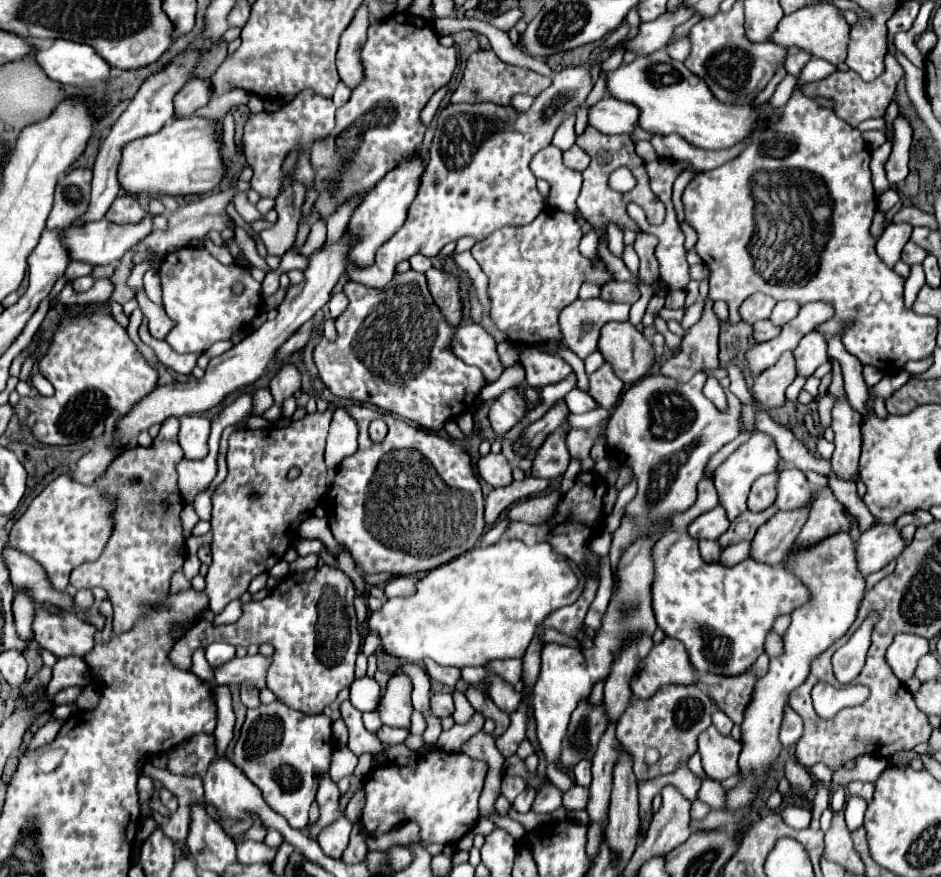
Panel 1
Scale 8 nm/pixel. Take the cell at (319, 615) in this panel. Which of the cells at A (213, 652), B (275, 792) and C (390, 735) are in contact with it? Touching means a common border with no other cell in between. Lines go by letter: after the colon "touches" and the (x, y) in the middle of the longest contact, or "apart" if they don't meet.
A: touches (222, 642)
B: touches (298, 710)
C: apart

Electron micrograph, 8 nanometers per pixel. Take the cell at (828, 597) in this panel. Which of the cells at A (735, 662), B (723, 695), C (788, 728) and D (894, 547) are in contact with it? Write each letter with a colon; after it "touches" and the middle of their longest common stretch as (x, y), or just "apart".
A: touches (802, 582)
B: touches (754, 691)
C: touches (779, 728)
D: touches (857, 561)

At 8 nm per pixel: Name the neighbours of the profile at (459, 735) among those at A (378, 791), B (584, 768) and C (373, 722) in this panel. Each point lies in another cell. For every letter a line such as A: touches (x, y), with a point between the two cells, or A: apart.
A: touches (453, 752)
B: apart
C: apart

